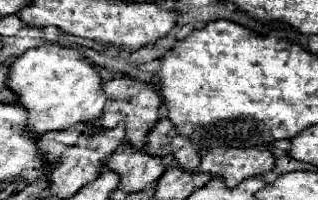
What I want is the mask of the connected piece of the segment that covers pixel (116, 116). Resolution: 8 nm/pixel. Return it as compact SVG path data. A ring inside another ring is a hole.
M117 76L109 82L103 84L103 92L107 94L107 102L115 102L115 104L107 104L107 108L103 108L103 116L99 120L93 120L91 126L93 128L115 128L117 124L125 124L125 132L127 132L127 142L133 148L143 148L145 142L137 142L135 136L147 136L147 132L155 126L155 122L159 120L159 110L161 110L161 98L159 92L139 80L127 78L127 76Z

